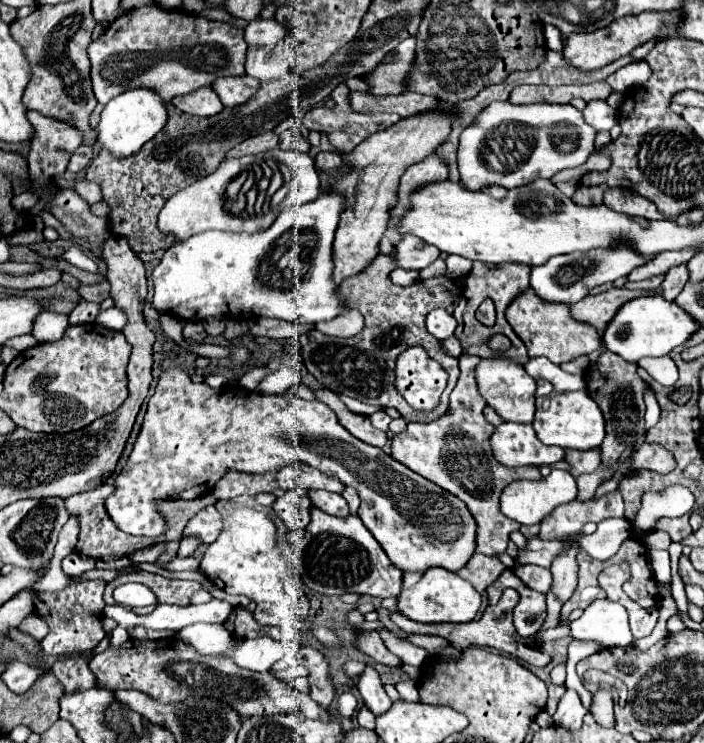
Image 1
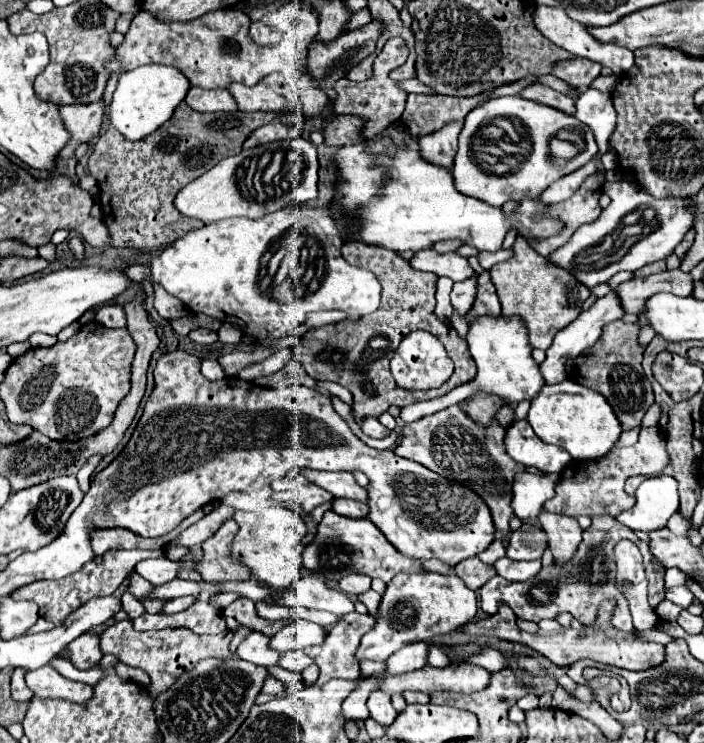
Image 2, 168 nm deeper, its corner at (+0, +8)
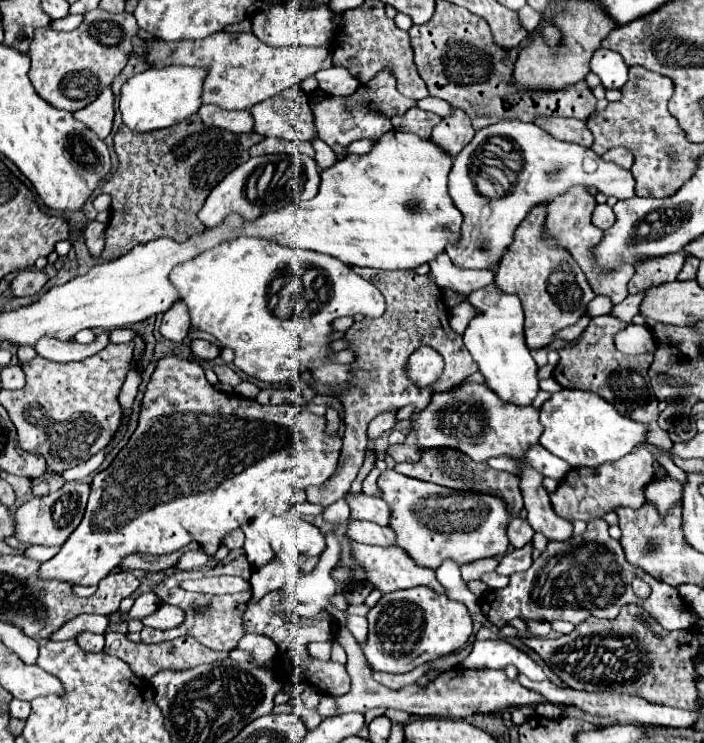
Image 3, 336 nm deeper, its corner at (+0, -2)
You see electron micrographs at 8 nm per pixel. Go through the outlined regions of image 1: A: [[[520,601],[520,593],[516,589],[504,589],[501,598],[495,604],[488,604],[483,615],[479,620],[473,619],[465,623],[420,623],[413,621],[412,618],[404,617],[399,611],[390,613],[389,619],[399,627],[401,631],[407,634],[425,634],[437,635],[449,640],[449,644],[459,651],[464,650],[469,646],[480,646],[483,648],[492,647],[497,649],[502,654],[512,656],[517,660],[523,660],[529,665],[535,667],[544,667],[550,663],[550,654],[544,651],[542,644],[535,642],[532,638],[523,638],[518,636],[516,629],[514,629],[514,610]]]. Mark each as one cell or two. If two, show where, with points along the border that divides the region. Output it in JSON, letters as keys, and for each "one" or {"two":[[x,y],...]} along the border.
{"A":"one"}

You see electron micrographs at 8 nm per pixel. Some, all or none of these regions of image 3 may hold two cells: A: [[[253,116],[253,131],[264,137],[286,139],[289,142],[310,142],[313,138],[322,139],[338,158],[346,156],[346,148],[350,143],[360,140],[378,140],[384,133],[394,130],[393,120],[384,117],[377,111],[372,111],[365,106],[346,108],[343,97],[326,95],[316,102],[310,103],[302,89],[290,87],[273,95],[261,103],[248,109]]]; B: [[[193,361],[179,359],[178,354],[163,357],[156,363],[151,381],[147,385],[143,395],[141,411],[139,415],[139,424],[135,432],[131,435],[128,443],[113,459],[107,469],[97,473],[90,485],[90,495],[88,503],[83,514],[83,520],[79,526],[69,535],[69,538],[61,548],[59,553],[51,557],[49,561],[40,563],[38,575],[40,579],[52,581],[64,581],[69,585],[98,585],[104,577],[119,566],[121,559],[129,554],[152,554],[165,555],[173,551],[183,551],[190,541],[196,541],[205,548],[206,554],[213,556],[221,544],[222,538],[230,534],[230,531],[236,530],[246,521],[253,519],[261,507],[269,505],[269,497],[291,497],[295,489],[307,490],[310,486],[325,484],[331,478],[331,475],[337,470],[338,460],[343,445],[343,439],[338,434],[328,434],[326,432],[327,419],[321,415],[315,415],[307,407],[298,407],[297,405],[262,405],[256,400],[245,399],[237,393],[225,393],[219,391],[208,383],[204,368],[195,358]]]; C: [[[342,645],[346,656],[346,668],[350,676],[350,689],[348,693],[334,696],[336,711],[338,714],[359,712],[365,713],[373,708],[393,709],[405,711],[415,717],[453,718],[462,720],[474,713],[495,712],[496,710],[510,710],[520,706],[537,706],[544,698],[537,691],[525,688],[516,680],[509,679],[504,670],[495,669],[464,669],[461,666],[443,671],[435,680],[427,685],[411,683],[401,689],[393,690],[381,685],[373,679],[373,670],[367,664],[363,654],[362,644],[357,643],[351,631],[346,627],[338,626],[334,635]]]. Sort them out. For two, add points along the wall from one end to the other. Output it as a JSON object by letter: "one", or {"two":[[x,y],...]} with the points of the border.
{"A":{"two":[[310,103],[313,120],[317,136]]},"B":"one","C":"one"}

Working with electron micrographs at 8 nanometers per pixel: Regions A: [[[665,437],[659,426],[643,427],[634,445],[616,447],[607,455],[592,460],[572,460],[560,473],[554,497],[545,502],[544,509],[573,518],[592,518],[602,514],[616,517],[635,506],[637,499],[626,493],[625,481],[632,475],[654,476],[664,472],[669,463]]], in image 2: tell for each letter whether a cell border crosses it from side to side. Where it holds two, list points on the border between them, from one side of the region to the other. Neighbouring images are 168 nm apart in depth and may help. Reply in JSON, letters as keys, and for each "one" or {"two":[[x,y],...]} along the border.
{"A":"one"}

